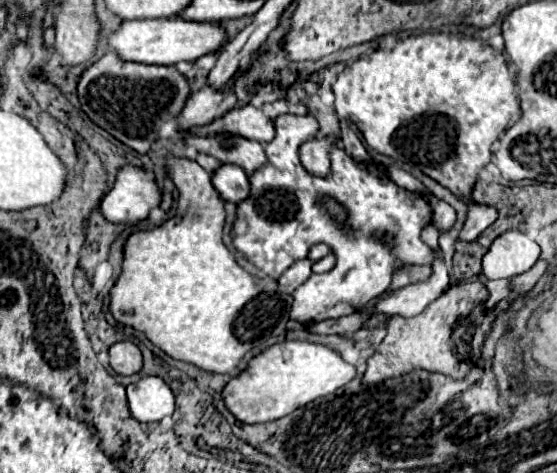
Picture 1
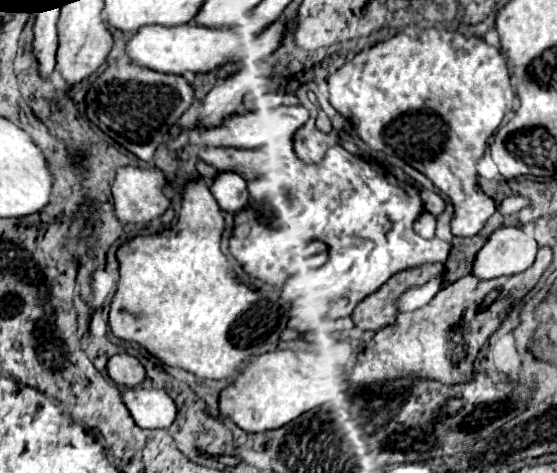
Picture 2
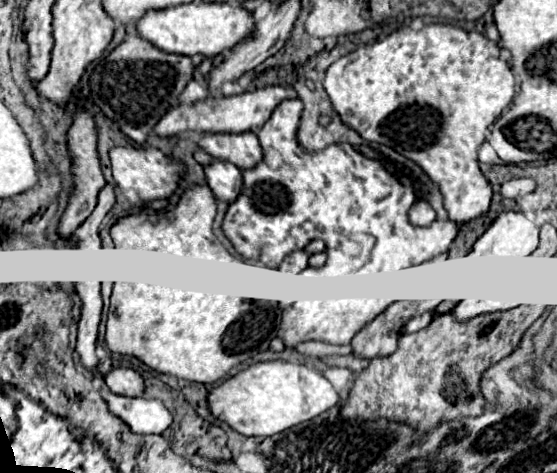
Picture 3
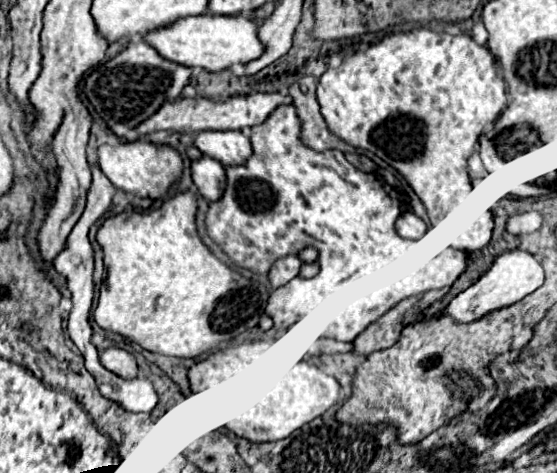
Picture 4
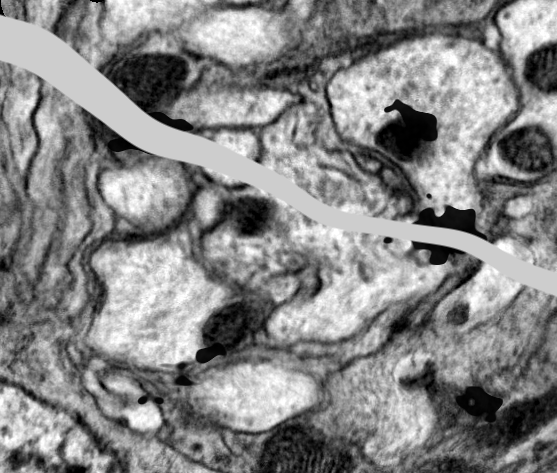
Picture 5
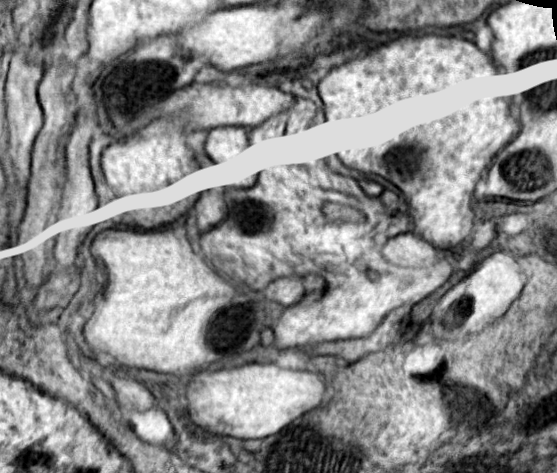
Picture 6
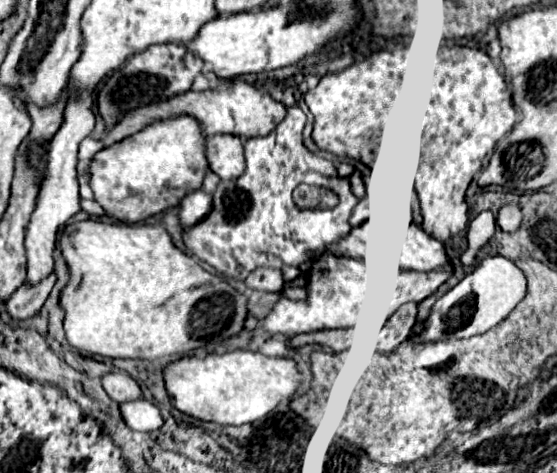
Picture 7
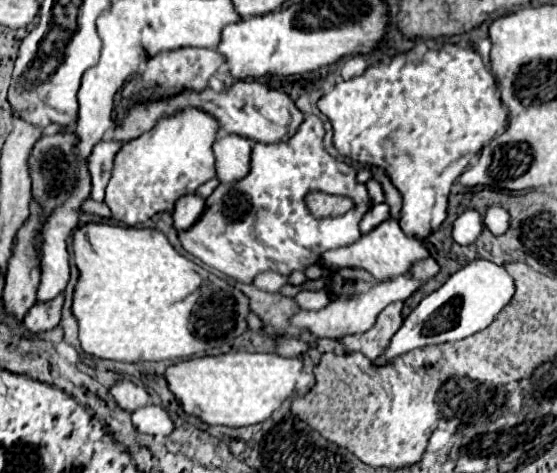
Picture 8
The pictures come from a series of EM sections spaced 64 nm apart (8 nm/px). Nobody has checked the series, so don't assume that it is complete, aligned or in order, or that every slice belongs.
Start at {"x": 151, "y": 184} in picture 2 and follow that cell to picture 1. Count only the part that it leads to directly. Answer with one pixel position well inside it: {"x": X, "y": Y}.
{"x": 135, "y": 193}

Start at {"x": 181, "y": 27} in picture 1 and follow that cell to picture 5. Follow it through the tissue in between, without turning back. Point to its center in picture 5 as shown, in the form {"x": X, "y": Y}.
{"x": 235, "y": 35}

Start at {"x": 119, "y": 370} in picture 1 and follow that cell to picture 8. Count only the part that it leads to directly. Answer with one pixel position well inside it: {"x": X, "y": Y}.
{"x": 130, "y": 396}

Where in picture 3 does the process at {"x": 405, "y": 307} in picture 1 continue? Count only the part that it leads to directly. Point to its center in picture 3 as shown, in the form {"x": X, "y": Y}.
{"x": 418, "y": 324}

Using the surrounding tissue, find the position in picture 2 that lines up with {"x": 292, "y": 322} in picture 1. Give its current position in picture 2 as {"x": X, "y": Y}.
{"x": 295, "y": 329}

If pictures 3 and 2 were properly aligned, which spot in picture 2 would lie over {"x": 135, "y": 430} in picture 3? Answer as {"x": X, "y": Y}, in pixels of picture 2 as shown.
{"x": 137, "y": 424}

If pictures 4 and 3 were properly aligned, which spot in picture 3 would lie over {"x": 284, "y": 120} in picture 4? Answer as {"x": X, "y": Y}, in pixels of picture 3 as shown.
{"x": 290, "y": 116}

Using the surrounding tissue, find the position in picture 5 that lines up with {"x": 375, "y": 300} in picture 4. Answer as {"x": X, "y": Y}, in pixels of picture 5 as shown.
{"x": 365, "y": 301}

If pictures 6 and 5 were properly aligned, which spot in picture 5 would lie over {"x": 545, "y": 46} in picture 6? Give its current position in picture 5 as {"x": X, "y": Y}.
{"x": 552, "y": 44}

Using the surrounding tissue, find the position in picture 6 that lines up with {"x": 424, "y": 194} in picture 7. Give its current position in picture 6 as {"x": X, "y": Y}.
{"x": 414, "y": 205}

